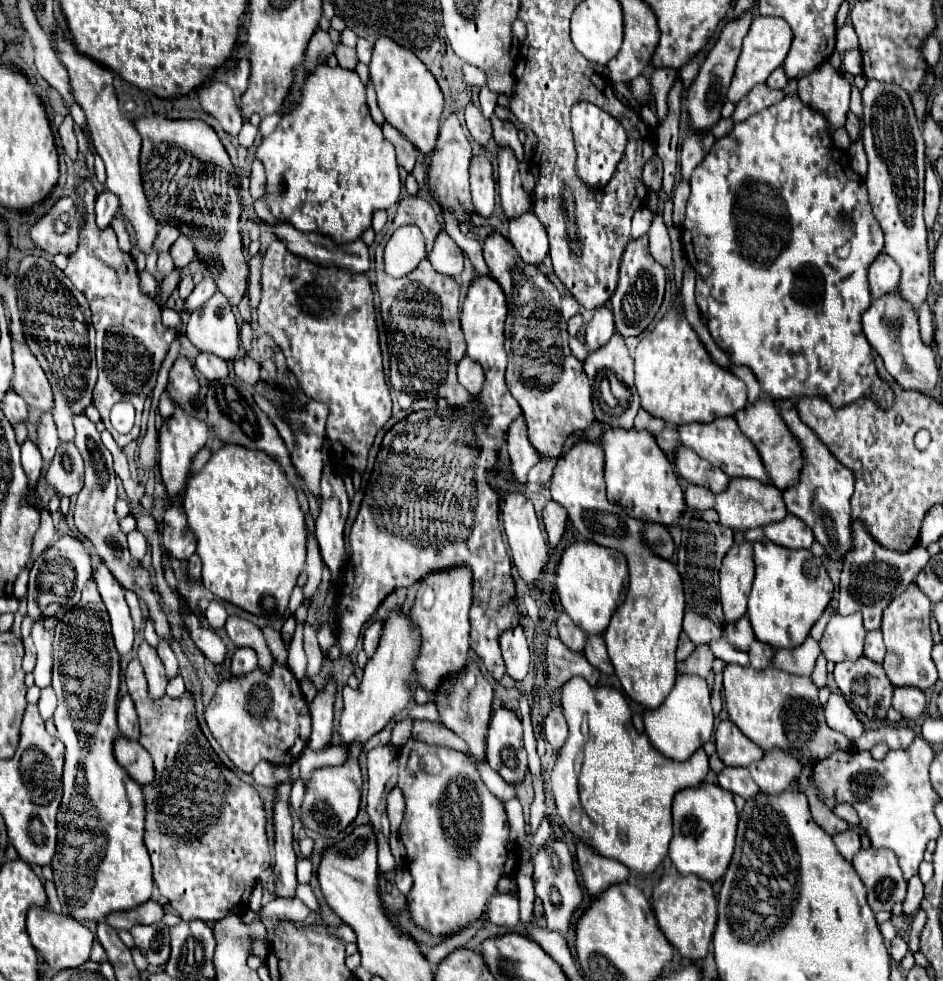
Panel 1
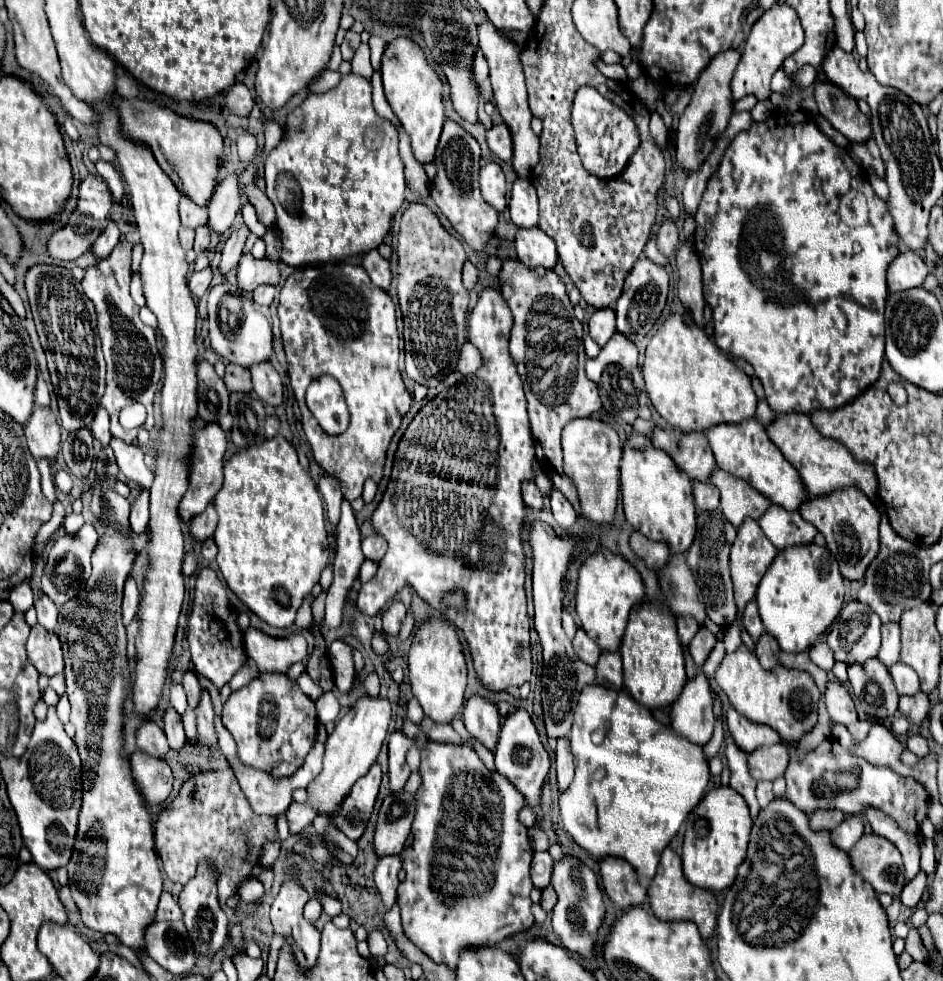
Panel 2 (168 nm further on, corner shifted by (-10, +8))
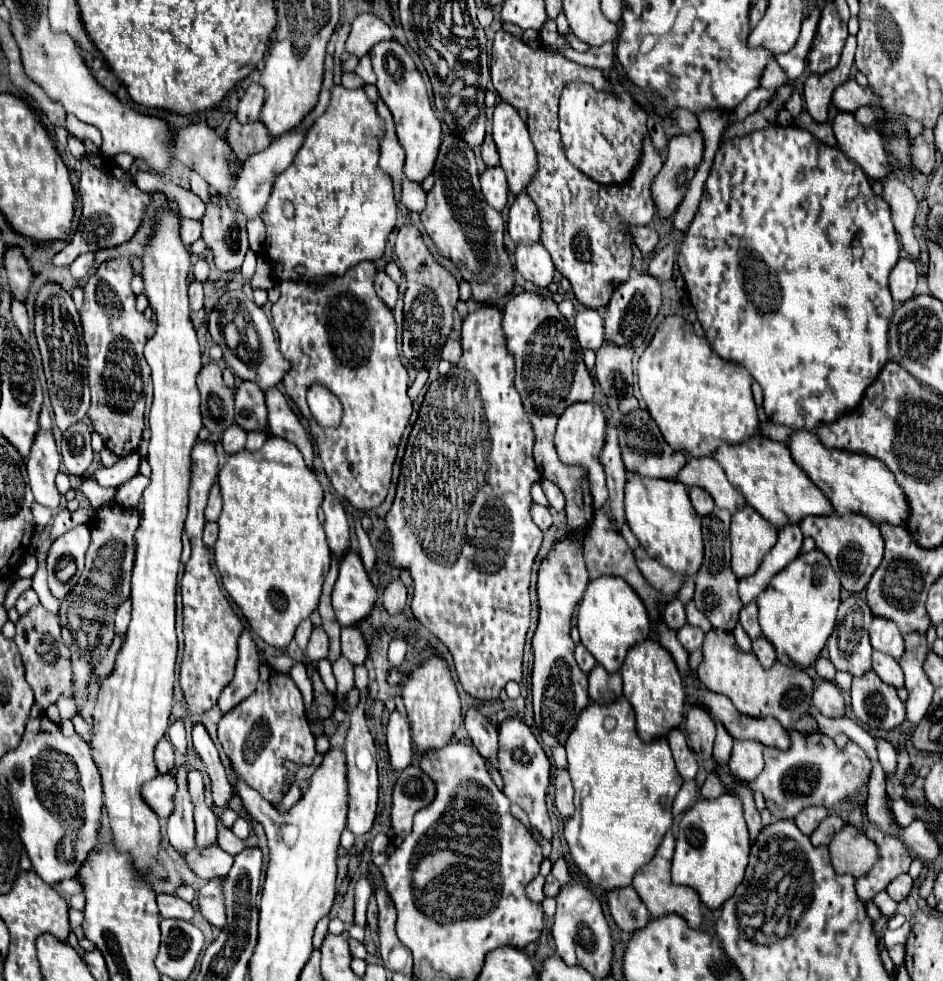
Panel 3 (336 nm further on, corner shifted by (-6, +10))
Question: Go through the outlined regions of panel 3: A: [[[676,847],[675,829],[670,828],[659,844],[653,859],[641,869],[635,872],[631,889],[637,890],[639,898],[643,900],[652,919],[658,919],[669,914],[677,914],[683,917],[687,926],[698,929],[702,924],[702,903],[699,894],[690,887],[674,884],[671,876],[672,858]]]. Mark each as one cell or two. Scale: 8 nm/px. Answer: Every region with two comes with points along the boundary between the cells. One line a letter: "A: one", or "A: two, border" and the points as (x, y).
A: one

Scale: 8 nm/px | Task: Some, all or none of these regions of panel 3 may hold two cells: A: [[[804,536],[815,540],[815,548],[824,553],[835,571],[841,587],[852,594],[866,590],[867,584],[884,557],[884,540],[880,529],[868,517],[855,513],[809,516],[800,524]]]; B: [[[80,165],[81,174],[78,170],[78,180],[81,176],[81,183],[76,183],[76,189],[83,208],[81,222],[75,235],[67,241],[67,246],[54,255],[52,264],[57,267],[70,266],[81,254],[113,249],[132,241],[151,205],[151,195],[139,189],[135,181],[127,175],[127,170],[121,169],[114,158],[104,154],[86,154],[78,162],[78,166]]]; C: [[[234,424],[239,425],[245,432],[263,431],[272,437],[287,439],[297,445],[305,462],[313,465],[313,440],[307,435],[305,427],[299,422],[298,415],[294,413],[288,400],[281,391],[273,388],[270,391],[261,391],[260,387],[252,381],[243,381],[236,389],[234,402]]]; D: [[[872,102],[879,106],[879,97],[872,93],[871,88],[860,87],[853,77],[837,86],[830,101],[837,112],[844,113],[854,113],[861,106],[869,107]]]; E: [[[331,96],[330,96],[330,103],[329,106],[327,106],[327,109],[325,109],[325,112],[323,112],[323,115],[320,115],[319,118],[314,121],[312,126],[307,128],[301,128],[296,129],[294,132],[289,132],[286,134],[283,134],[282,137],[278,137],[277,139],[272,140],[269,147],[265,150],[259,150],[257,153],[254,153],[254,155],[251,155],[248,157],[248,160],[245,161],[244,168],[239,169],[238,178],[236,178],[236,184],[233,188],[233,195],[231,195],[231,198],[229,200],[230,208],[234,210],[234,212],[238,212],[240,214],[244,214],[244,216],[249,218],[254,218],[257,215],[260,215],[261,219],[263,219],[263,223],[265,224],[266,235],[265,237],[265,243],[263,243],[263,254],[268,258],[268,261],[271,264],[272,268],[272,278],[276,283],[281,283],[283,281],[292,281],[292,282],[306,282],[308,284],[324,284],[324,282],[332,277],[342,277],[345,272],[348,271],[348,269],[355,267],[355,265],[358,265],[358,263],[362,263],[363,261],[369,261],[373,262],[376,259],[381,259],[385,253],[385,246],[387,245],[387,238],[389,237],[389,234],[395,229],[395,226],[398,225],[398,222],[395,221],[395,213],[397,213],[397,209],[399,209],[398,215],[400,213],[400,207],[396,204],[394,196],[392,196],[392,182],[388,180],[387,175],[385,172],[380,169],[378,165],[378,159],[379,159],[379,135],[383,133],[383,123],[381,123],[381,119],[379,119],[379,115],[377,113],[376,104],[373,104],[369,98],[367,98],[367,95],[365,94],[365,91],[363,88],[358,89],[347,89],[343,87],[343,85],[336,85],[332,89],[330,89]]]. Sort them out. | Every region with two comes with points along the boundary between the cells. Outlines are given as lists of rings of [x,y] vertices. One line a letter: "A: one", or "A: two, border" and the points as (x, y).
A: one
B: one
C: two, border (265, 392), (267, 429), (269, 432)
D: one
E: two, border (307, 128), (302, 144), (294, 154), (294, 158), (275, 179), (260, 214)

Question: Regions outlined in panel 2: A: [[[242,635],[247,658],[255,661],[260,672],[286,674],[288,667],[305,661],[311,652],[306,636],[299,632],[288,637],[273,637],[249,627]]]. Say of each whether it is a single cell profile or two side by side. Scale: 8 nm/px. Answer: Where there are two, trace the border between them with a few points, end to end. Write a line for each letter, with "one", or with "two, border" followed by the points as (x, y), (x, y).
A: one

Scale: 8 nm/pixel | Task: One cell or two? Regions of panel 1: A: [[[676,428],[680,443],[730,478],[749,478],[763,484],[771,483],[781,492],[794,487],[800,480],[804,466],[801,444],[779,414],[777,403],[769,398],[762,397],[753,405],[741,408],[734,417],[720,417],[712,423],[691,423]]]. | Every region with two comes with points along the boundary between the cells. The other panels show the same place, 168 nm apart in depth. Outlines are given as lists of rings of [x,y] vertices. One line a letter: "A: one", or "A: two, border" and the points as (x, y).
A: two, border (734, 417), (738, 428), (755, 447), (770, 482)

